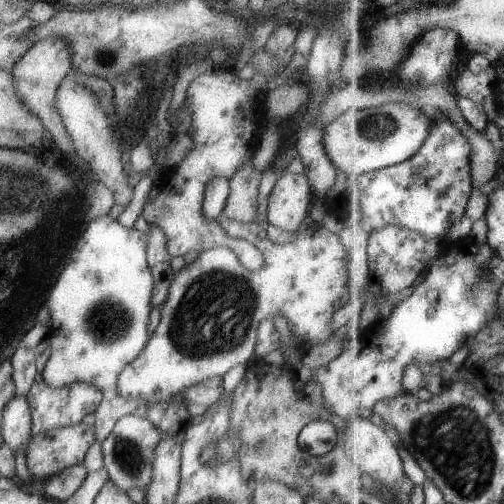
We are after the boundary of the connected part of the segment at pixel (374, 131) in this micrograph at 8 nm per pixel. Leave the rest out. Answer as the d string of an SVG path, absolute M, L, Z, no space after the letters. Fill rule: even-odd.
M408 102L388 103L364 110L342 112L324 128L322 146L337 172L362 176L367 172L406 162L426 147L432 134L433 113Z

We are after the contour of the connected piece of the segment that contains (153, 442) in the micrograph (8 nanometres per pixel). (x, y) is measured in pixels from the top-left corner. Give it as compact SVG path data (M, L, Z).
M126 415L116 422L110 434L101 442L104 466L108 478L122 490L128 492L134 488L146 491L152 482L154 452L160 444L162 432L146 417Z

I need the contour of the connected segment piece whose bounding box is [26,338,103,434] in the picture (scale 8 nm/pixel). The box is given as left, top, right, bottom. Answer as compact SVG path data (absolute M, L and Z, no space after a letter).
M45 338L33 350L38 374L26 397L26 400L29 402L31 414L32 434L46 432L46 430L56 427L78 424L86 414L94 413L103 398L102 390L98 390L94 385L87 382L78 382L67 388L52 388L52 386L48 386L42 376L42 371L51 355L50 344L48 344Z

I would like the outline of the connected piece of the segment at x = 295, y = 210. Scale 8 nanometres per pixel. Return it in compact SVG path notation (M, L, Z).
M284 172L269 196L268 223L288 232L298 230L314 203L312 192L306 174Z

